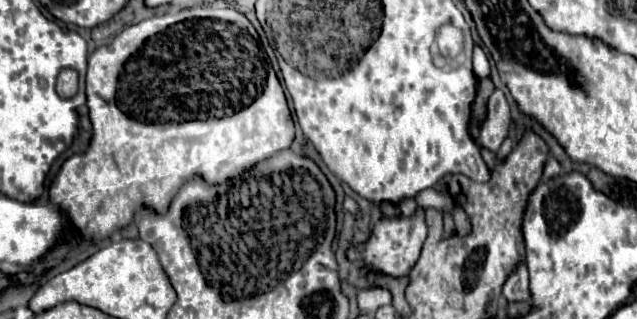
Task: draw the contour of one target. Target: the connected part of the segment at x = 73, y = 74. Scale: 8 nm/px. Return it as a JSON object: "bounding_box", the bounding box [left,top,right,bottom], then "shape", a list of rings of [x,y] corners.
{"bounding_box":[56,68,78,98],"shape":[[[71,68],[64,69],[57,77],[56,91],[61,98],[71,98],[78,91],[78,73]]]}

